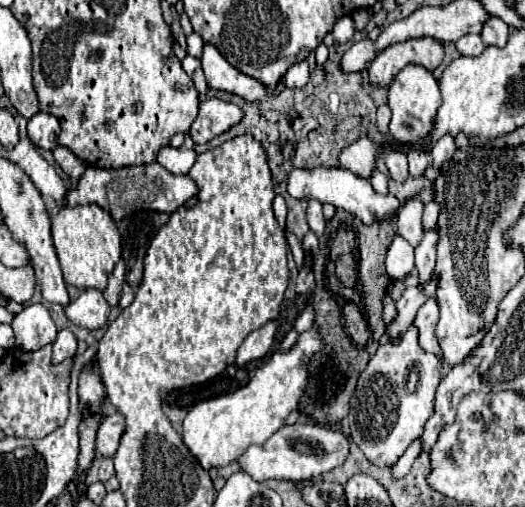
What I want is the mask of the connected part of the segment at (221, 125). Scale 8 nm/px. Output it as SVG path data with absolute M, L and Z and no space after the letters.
M208 99L200 103L200 113L190 127L190 137L194 143L208 143L216 135L222 135L230 127L244 119L244 111L222 99Z

